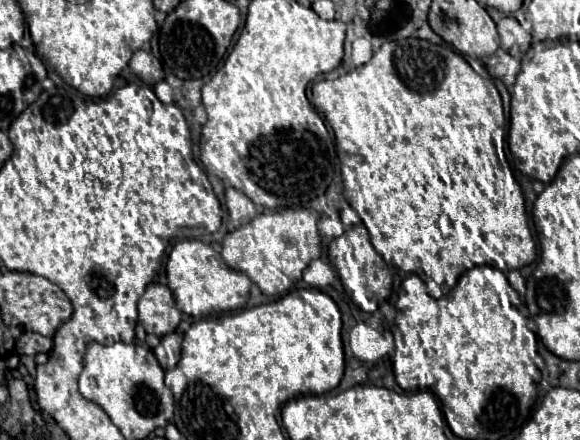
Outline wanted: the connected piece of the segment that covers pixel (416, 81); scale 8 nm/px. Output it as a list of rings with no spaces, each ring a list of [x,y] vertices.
[[[363,21],[352,23],[358,23],[358,25],[355,28],[348,28],[350,25],[347,26],[347,24],[350,23],[346,23],[344,56],[340,65],[336,67],[339,72],[332,70],[318,75],[314,79],[314,87],[313,81],[307,86],[311,93],[306,93],[306,96],[311,104],[316,107],[316,111],[320,115],[324,115],[326,121],[330,123],[330,127],[332,127],[336,139],[336,153],[340,160],[342,181],[344,181],[344,197],[350,203],[350,207],[364,221],[364,225],[366,225],[366,229],[370,233],[370,241],[372,241],[374,249],[382,255],[382,259],[388,265],[394,265],[394,267],[398,267],[398,269],[402,269],[406,273],[418,275],[426,283],[428,293],[434,299],[444,297],[456,285],[458,277],[464,271],[472,269],[472,267],[488,265],[488,267],[498,267],[502,273],[508,273],[512,269],[522,269],[522,267],[534,263],[537,259],[536,243],[528,226],[522,189],[514,176],[513,168],[511,163],[508,162],[505,153],[506,117],[501,96],[492,80],[480,77],[468,65],[468,61],[464,57],[456,55],[448,47],[432,45],[432,43],[428,43],[424,39],[408,41],[412,45],[412,49],[408,49],[408,51],[402,49],[400,43],[396,43],[396,41],[388,41],[388,43],[380,45],[378,51],[372,45],[372,50],[374,51],[372,59],[366,65],[356,69],[357,67],[354,65],[354,61],[352,61],[352,43],[356,39],[366,39],[366,41],[372,42],[372,37],[370,36],[372,33],[362,24]]]

